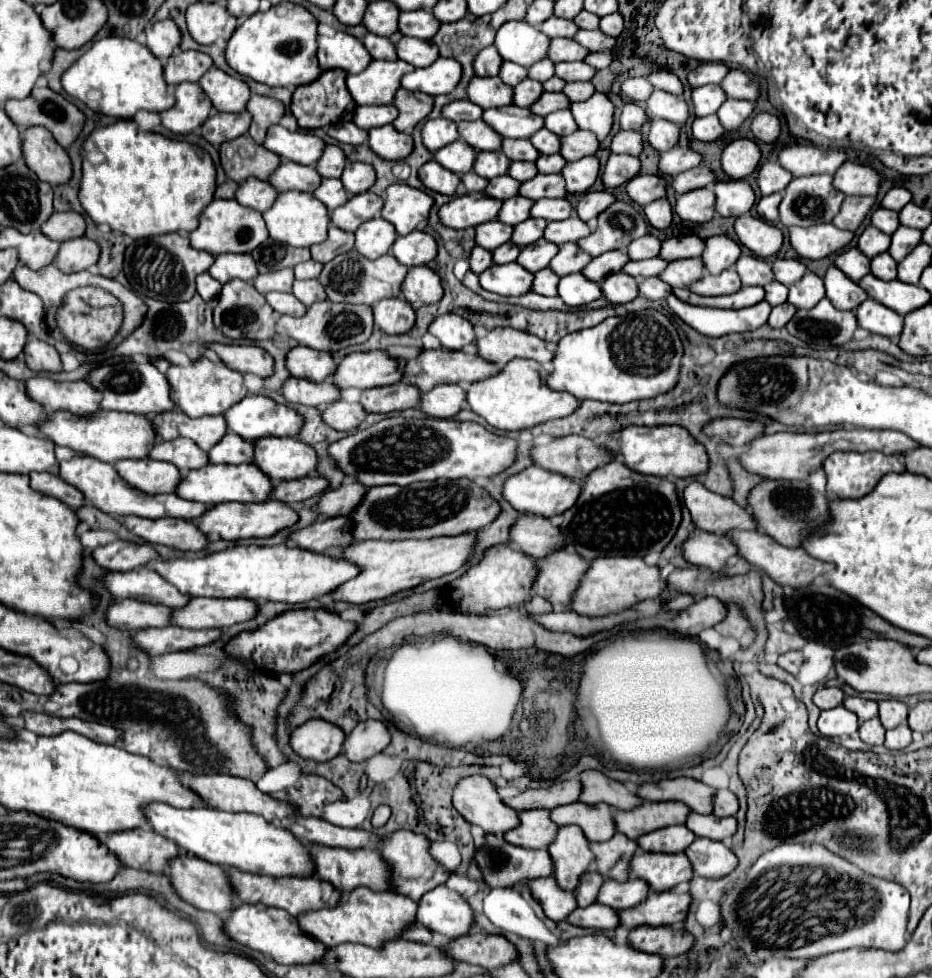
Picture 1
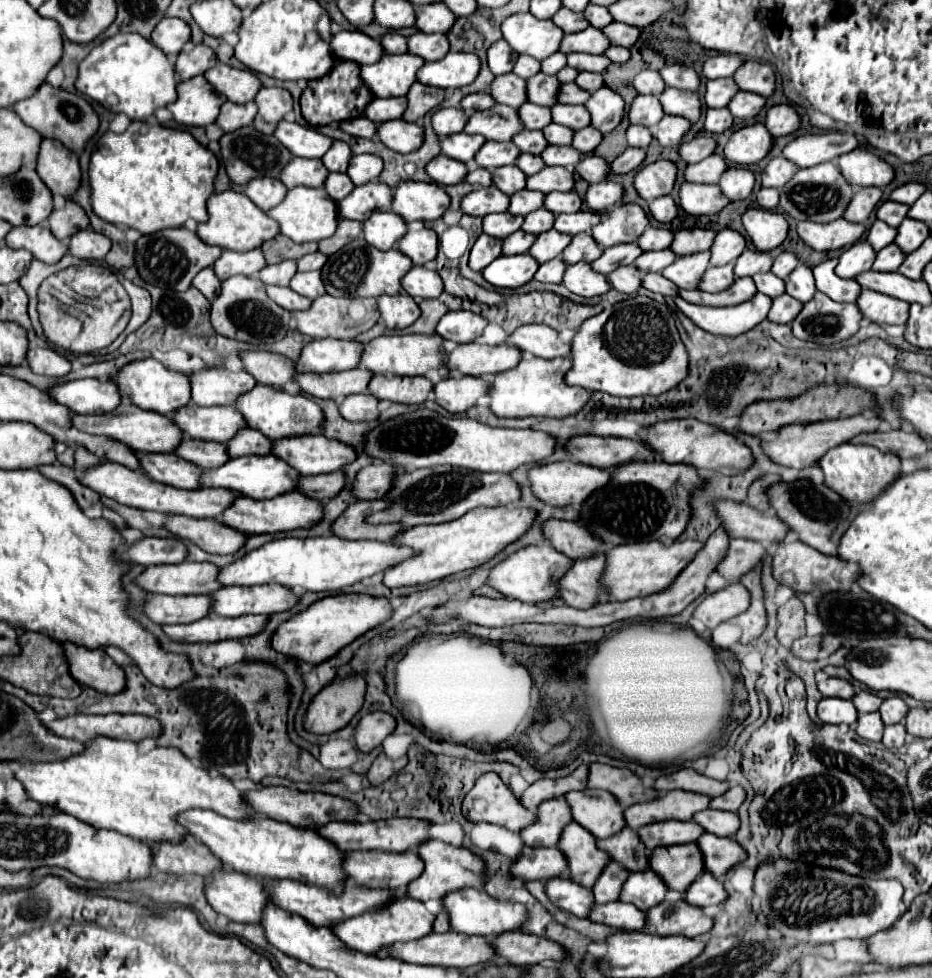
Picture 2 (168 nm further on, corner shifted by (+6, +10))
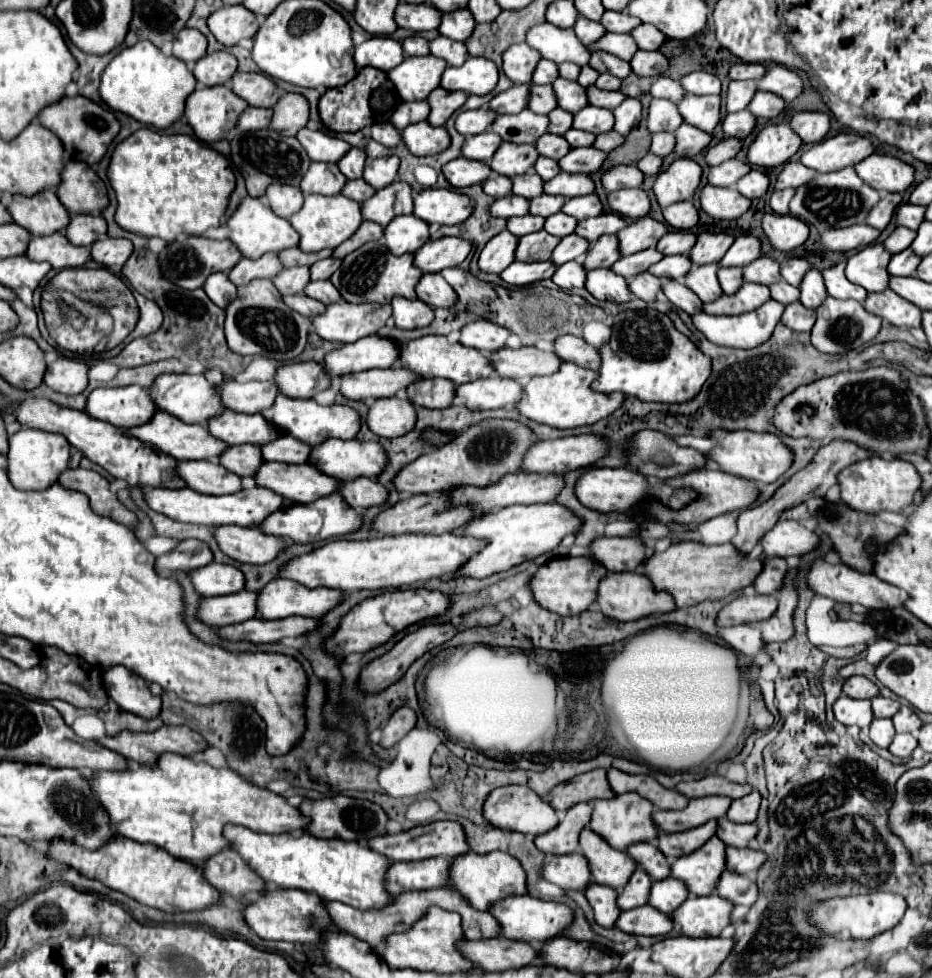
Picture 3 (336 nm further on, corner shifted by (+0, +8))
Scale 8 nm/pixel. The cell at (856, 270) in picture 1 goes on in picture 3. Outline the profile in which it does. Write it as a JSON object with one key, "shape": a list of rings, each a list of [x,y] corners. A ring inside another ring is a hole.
{"shape":[[[869,245],[855,253],[845,269],[845,275],[851,283],[865,287],[869,293],[889,289],[889,259],[893,255],[883,245]]]}

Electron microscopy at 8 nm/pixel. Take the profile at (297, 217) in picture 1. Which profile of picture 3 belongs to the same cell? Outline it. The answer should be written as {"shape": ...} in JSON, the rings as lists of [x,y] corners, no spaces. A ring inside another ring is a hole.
{"shape":[[[305,195],[305,203],[299,213],[291,215],[289,223],[301,235],[301,251],[321,251],[321,249],[335,249],[343,241],[347,241],[357,227],[363,223],[361,205],[357,201],[345,199],[343,195],[323,197],[323,195]]]}

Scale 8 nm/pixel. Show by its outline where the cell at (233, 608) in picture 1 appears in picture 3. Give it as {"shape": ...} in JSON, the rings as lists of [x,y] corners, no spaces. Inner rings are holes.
{"shape":[[[275,579],[257,593],[257,617],[283,619],[291,615],[321,619],[341,603],[341,591],[319,587],[309,591],[289,579]]]}

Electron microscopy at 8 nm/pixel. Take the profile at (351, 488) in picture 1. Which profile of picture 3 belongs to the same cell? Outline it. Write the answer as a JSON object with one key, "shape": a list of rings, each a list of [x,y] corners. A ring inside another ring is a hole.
{"shape":[[[483,419],[457,433],[449,443],[445,443],[445,447],[437,447],[403,467],[395,477],[395,487],[399,489],[401,497],[451,491],[453,487],[467,485],[489,487],[489,483],[497,483],[497,479],[503,479],[507,473],[521,471],[525,451],[529,451],[529,447],[533,447],[537,441],[537,435],[527,423],[513,419]]]}

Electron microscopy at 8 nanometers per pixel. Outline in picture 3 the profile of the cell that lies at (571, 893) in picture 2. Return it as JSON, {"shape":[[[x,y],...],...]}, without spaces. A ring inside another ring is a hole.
{"shape":[[[593,883],[585,889],[585,895],[595,911],[595,921],[601,927],[615,927],[621,915],[621,909],[617,907],[617,891],[611,887]]]}

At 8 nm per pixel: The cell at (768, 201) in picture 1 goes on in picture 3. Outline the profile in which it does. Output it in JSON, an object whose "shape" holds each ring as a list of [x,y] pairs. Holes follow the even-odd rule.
{"shape":[[[795,189],[775,191],[775,193],[771,195],[771,201],[769,201],[771,209],[773,209],[775,213],[781,213],[781,215],[789,213],[789,201],[791,201],[791,197],[793,197],[793,195],[795,195]]]}

